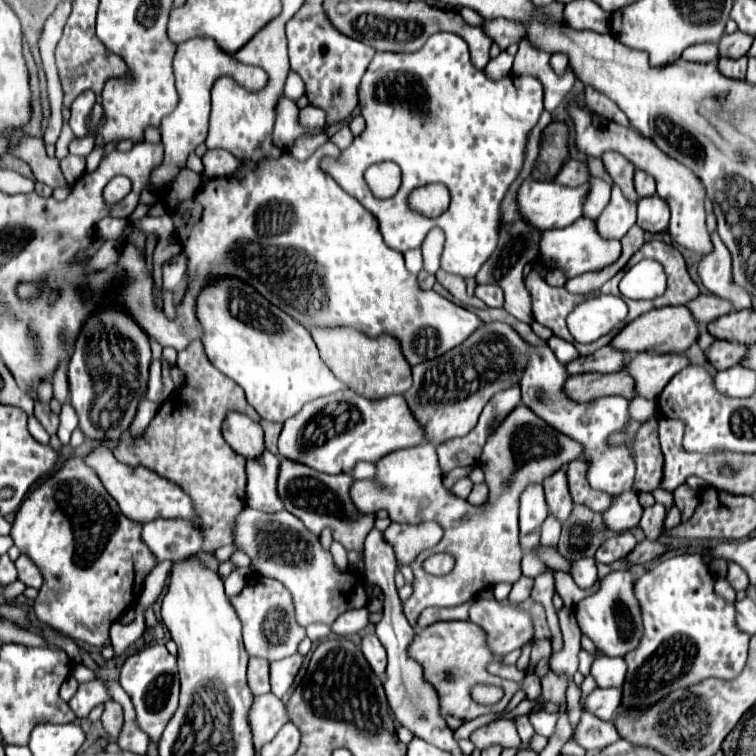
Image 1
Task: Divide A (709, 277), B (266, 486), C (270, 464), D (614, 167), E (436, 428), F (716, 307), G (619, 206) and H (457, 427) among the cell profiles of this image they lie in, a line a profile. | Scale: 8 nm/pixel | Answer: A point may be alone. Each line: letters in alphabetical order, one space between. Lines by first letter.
A
B C
D
E H
F
G

